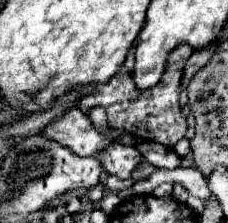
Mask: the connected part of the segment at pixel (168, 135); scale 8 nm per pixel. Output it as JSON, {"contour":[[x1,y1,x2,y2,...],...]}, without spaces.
{"contour":[[180,43,166,61,166,69,162,73,162,79,150,87,150,89,138,89,134,85,134,73,126,71,124,65,120,67,118,75,112,77,112,81,108,83,96,83,94,91,84,95,80,99,80,109,86,113,90,107,102,105,108,113,108,123,114,129,124,129,128,133,132,133,138,139,146,139,146,141,154,141,160,143,168,149,172,149,184,135,188,129,186,117,182,113,182,107,178,107,176,103,176,87,180,87,180,79,182,79,182,69,186,59,194,53,194,49,188,43]]}

